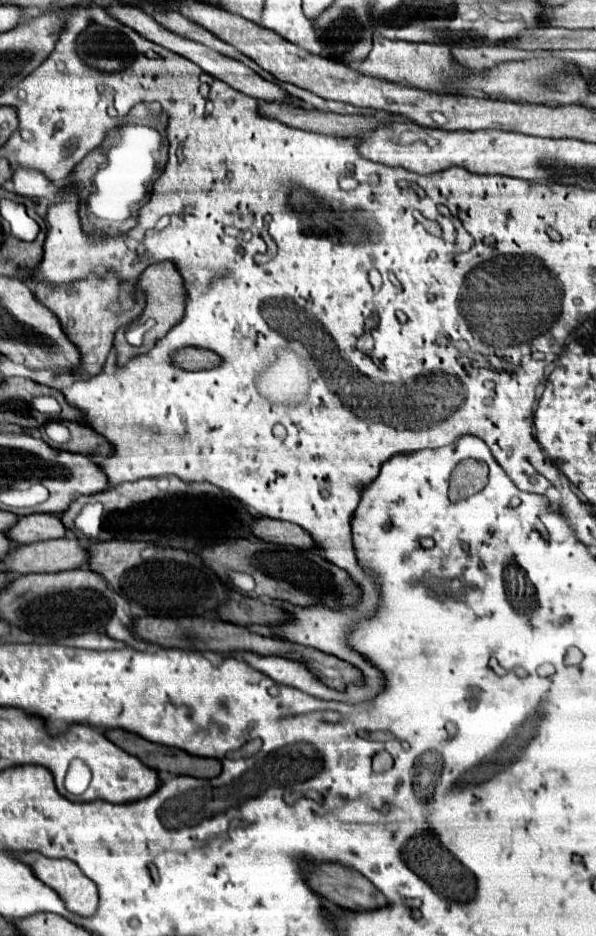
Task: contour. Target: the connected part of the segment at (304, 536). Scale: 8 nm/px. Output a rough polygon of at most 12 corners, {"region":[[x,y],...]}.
{"region":[[258,519],[256,537],[300,549],[316,549],[312,535],[300,525]]}

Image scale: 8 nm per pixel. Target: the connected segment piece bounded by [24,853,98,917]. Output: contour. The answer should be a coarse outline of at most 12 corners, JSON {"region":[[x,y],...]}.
{"region":[[24,855],[34,875],[78,915],[94,915],[98,891],[74,861]]}

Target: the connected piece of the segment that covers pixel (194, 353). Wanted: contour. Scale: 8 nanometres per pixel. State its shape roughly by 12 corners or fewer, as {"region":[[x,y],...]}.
{"region":[[184,347],[172,363],[186,371],[212,369],[222,357],[210,349]]}

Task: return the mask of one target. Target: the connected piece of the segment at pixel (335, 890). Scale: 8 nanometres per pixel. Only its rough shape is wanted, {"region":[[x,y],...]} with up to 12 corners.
{"region":[[326,863],[310,885],[326,901],[352,911],[386,905],[366,877]]}

